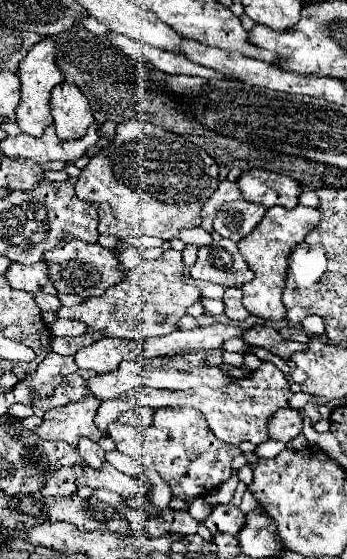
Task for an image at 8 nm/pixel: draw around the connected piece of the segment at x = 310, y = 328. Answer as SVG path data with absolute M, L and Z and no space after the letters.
M310 315L308 319L304 319L302 325L304 325L304 329L306 329L306 333L308 333L310 337L314 337L314 335L320 337L320 335L324 333L324 319L320 319L320 317L316 317L316 315Z

